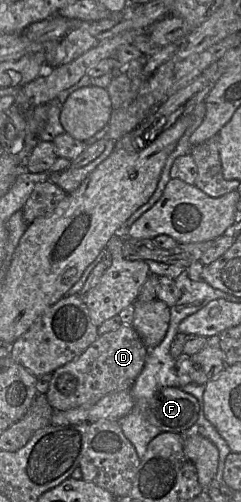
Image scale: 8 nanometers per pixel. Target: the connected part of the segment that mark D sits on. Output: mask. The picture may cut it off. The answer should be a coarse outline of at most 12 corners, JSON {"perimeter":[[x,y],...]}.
{"perimeter":[[134,327],[98,336],[54,371],[54,410],[130,390],[148,349]]}

